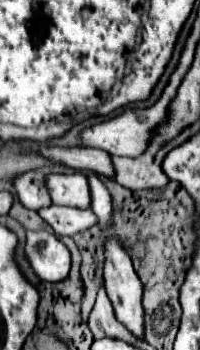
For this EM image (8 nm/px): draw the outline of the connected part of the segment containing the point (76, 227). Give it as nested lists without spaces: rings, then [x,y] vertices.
[[[51,205],[49,209],[41,209],[39,215],[53,227],[57,235],[65,235],[65,237],[73,237],[75,233],[87,231],[93,225],[97,225],[97,217],[91,209]]]

